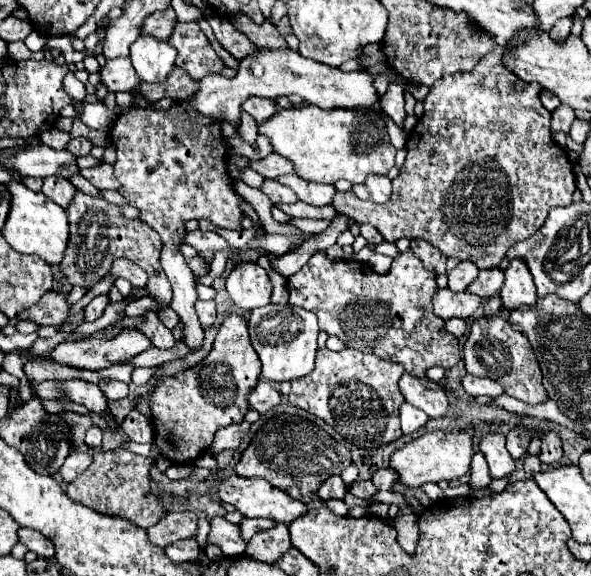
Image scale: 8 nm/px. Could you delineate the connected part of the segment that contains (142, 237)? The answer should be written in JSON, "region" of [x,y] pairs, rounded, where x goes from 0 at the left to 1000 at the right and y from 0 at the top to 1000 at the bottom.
{"region":[[[134,330],[113,361],[113,375],[120,392],[120,427],[113,431],[113,441],[100,462],[103,472],[117,483],[117,493],[154,500],[188,469],[195,448],[212,444],[249,472],[252,500],[259,503],[259,521],[269,528],[269,535],[276,538],[289,528],[289,493],[269,462],[272,413],[255,392],[235,378],[212,378],[201,358],[184,354],[174,344],[154,344]]]}

